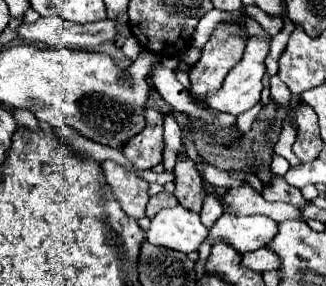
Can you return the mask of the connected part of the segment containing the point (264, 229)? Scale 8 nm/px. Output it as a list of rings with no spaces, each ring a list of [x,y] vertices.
[[[223,214],[209,232],[209,240],[227,242],[237,252],[247,254],[265,248],[277,234],[277,222],[267,216]]]

